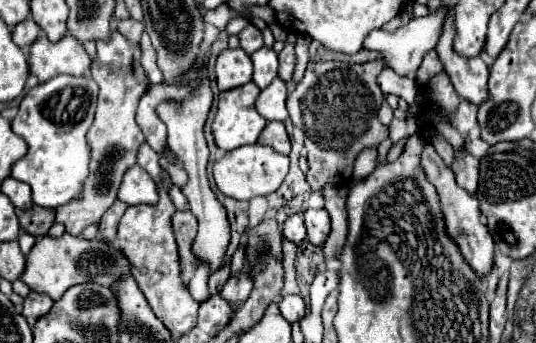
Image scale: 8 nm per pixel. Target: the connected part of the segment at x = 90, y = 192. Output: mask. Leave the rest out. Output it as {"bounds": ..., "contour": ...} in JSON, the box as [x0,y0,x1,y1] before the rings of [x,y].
{"bounds":[56,29,150,235],"contour":[[[114,29],[108,41],[96,41],[96,49],[98,53],[92,61],[90,73],[100,87],[100,95],[94,123],[88,129],[88,143],[92,147],[90,175],[84,181],[82,199],[56,209],[56,221],[62,223],[66,227],[66,233],[70,235],[80,235],[84,227],[94,225],[100,215],[104,215],[104,211],[114,203],[118,187],[122,183],[122,175],[128,171],[128,167],[136,163],[138,149],[146,141],[140,125],[134,119],[138,101],[150,89],[150,79],[140,65],[140,45],[132,43],[120,31]]]}

